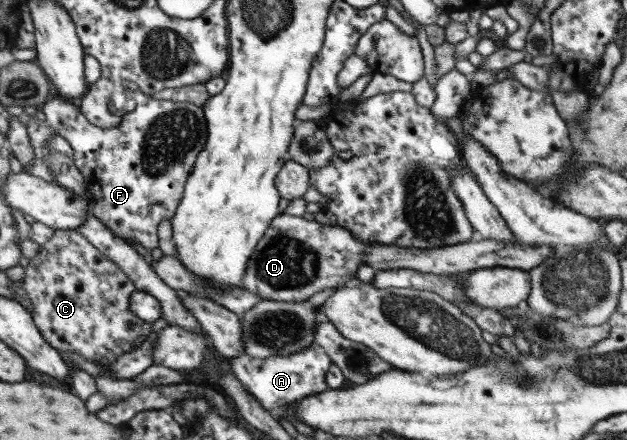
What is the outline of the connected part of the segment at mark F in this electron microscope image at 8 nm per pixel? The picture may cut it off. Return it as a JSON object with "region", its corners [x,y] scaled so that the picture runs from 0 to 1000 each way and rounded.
{"region":[[[215,198],[207,202],[206,214],[214,245],[193,266],[195,275],[188,284],[175,291],[139,284],[124,227],[105,230],[85,218],[62,241],[62,250],[70,257],[70,273],[86,302],[108,320],[118,341],[116,366],[123,384],[140,409],[140,418],[147,418],[145,427],[152,432],[150,459],[145,464],[150,491],[188,539],[242,568],[254,559],[252,511],[262,498],[274,500],[292,448],[297,411],[308,389],[314,350],[322,345],[329,327],[330,275],[324,245],[316,239],[249,227]]]}

